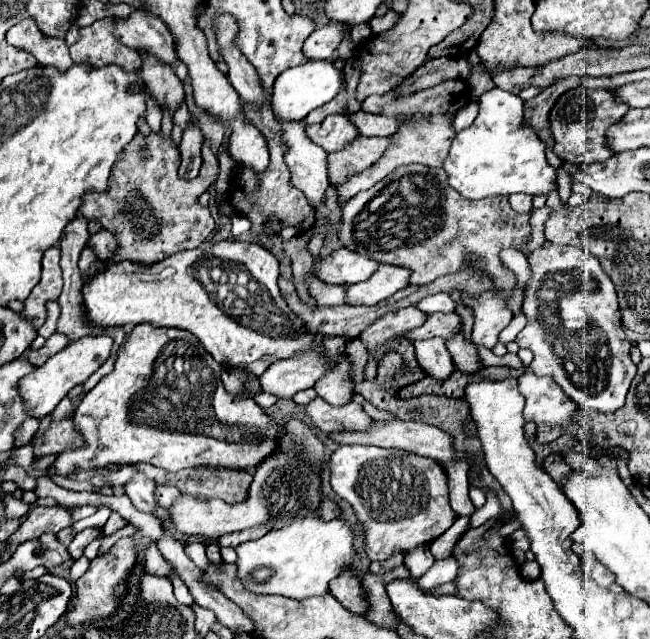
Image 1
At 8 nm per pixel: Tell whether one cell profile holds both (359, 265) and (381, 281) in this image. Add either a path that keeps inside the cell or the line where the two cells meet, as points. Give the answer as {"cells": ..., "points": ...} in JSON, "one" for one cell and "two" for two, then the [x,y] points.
{"cells":"two","points":[[349,285],[357,284],[358,282],[364,282],[364,280],[368,280],[368,278],[372,277],[372,274],[376,273],[376,270],[381,265]]}

